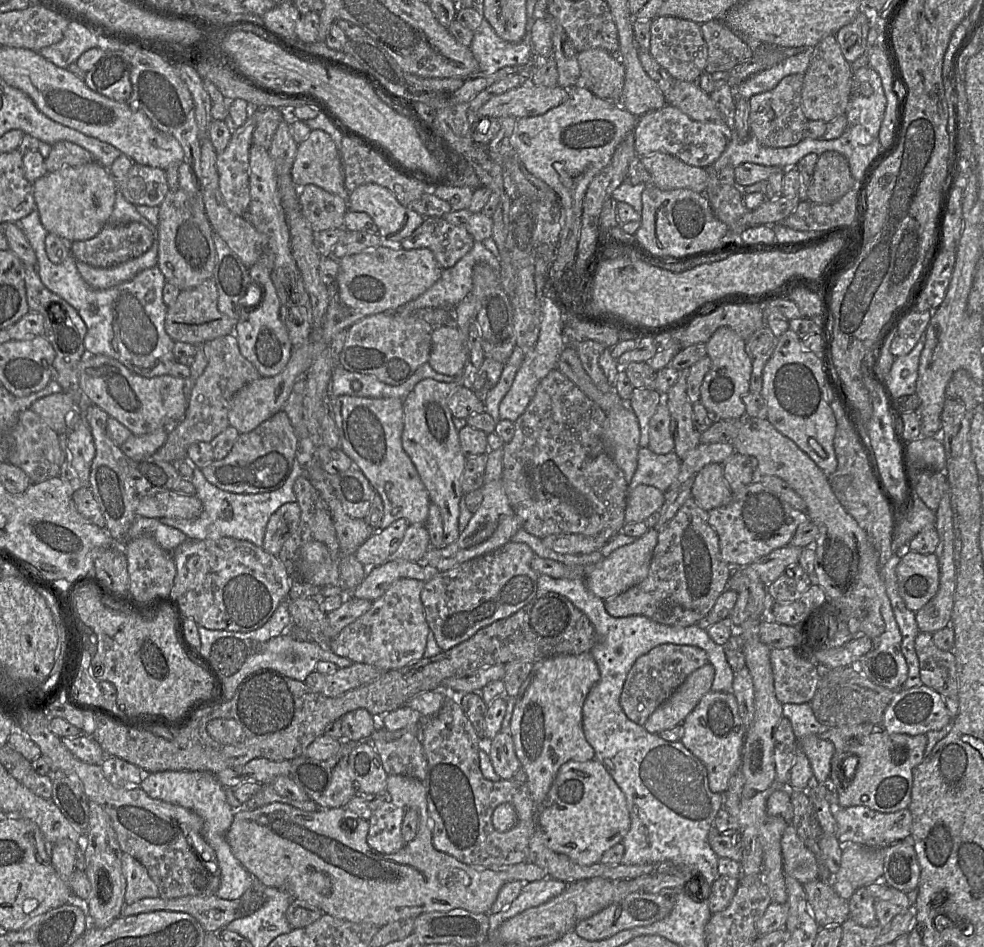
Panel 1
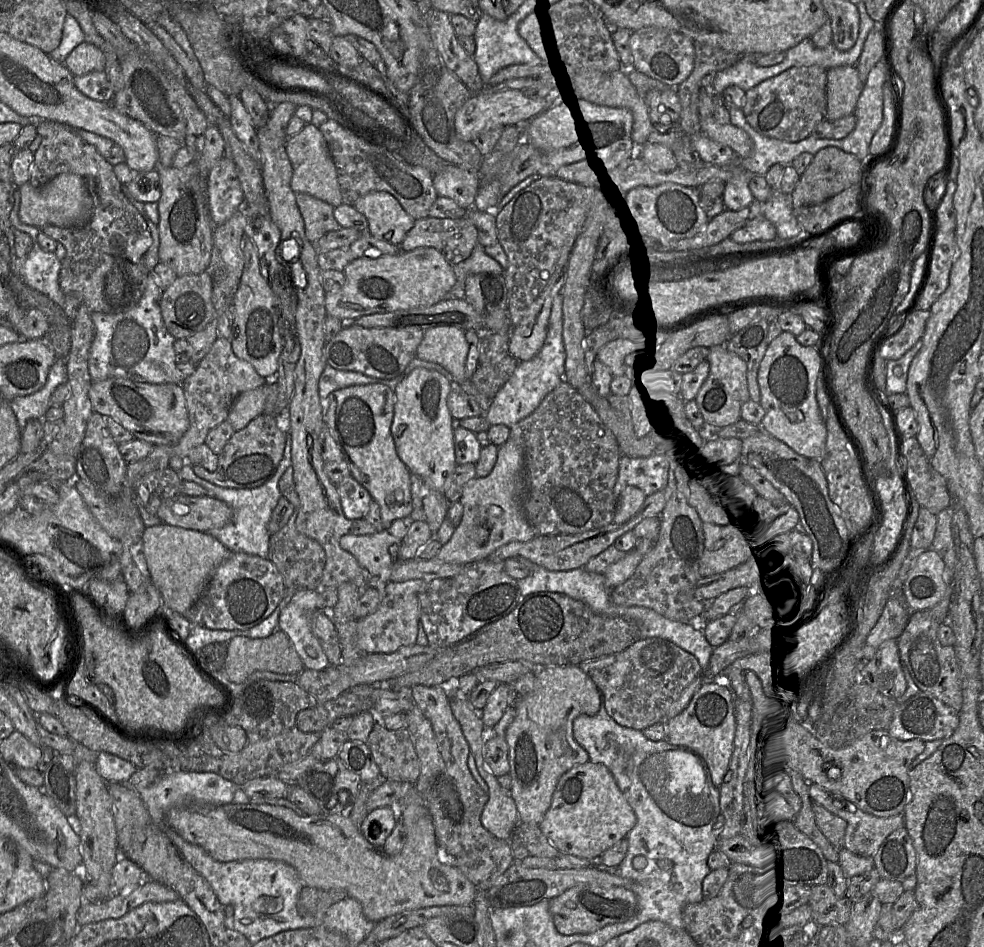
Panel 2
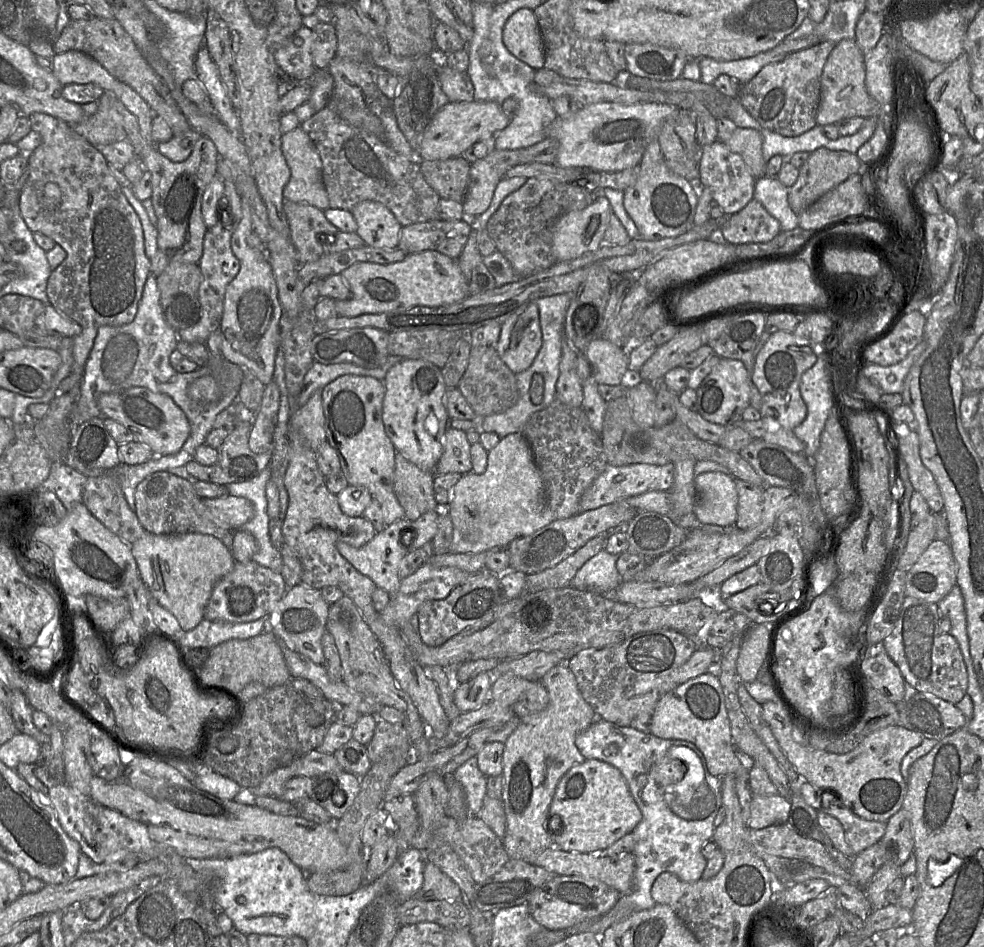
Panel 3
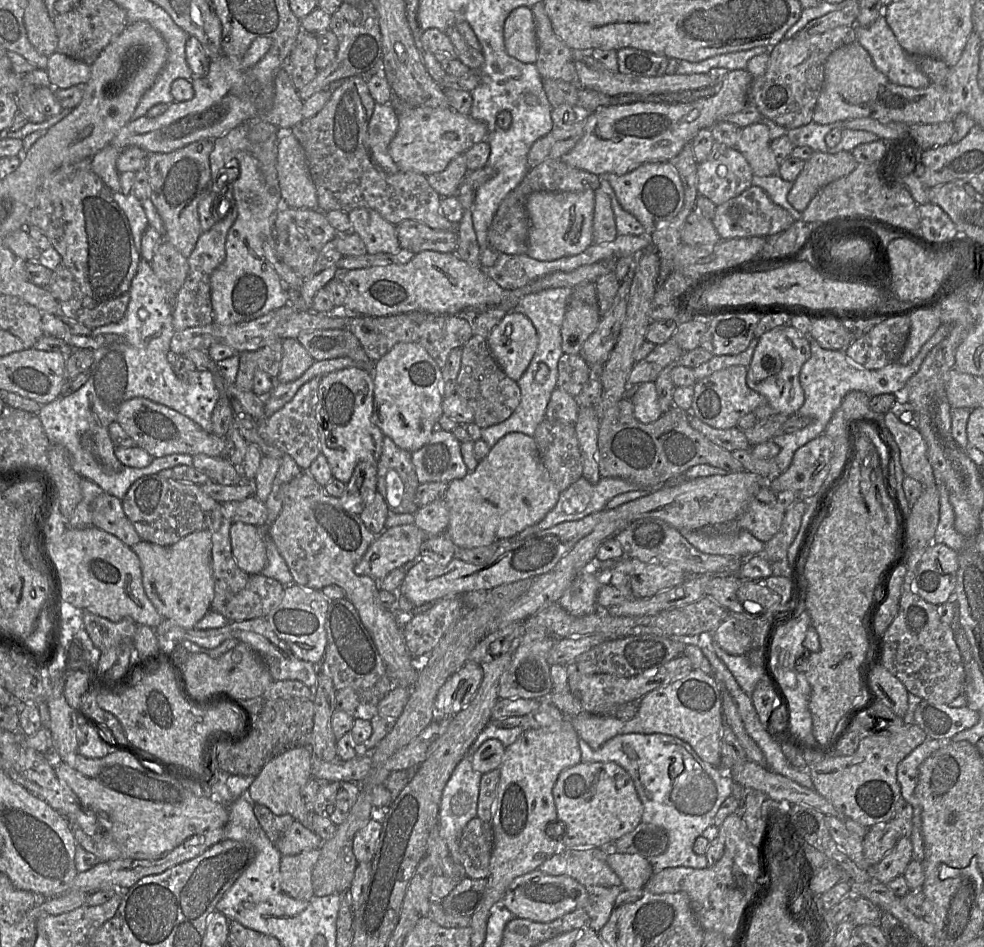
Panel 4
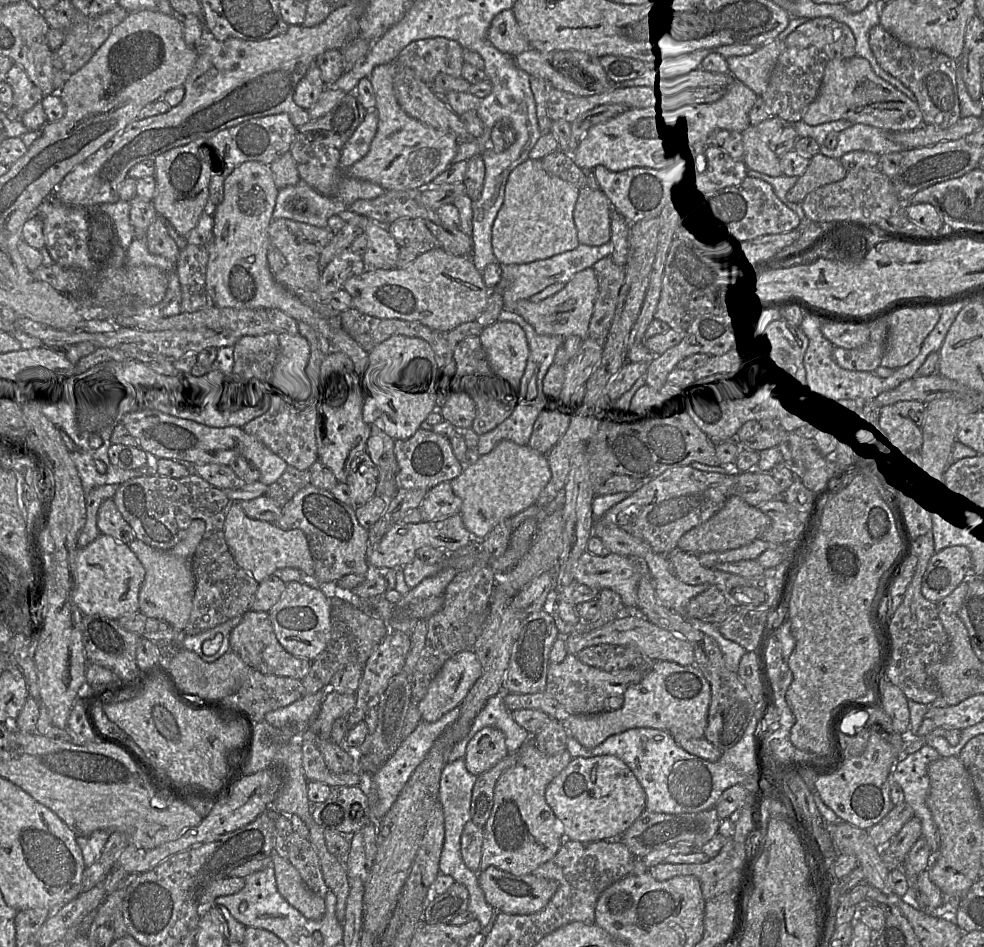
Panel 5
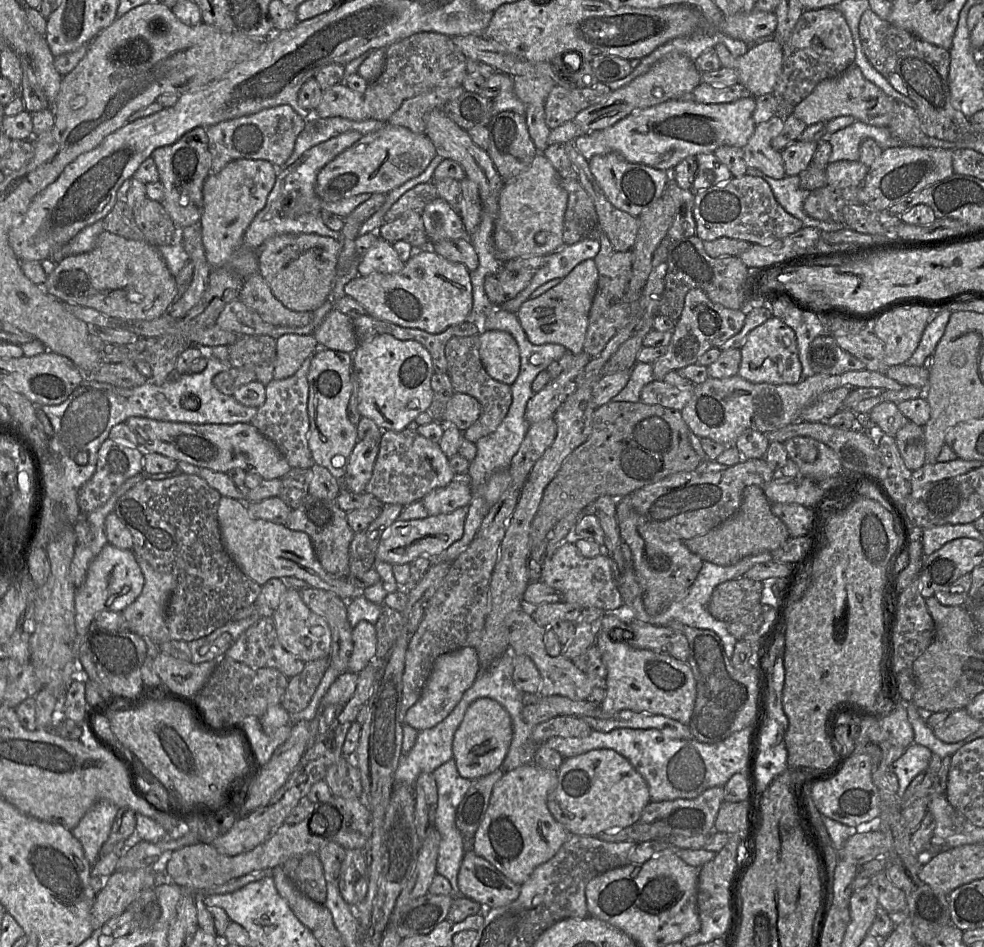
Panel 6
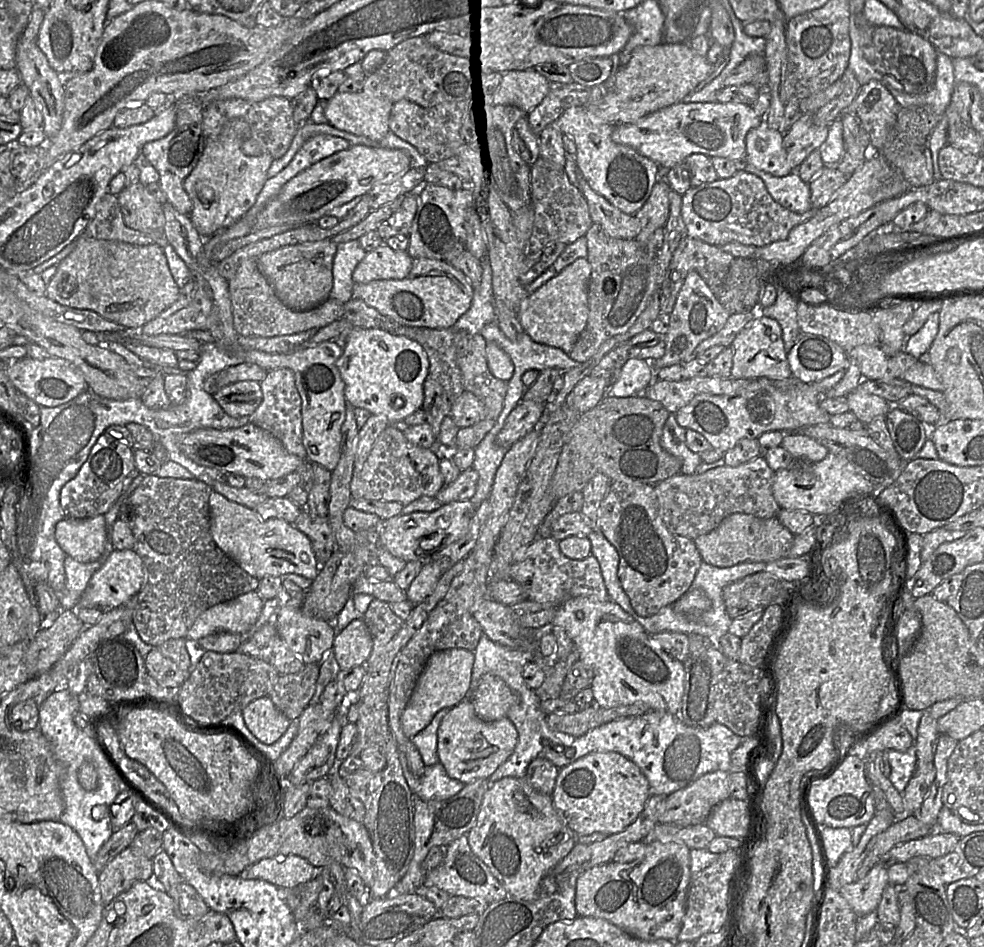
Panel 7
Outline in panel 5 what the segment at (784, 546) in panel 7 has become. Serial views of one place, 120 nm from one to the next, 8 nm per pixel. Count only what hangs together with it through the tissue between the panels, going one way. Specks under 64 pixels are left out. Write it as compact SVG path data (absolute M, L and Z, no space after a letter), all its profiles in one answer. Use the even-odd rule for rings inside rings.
M731 496L712 518L683 535L678 548L693 554L735 550L761 538L769 525L770 518L760 509L749 505L740 496Z

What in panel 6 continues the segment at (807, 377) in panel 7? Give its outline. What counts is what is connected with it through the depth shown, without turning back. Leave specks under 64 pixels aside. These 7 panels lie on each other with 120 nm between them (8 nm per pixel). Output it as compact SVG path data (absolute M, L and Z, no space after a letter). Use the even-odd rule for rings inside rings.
M821 335L811 342L809 363L814 374L823 375L837 375L865 369L865 364L839 347L832 335Z

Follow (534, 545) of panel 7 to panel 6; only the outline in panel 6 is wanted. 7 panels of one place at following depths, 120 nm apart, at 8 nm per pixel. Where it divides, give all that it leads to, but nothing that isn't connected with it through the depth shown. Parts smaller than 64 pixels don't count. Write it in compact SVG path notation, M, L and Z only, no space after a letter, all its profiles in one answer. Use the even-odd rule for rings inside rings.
M561 543L555 553L543 562L540 581L558 591L562 602L576 604L584 610L595 607L612 613L624 605L610 556L602 553L593 558L586 558L573 543Z

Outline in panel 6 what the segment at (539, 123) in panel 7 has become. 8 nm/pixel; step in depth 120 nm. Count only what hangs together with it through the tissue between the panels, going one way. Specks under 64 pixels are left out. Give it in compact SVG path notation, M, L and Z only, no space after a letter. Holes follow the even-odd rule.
M602 83L581 89L554 85L544 104L545 123L550 130L554 130L574 120L587 107L604 101L611 92L608 85Z

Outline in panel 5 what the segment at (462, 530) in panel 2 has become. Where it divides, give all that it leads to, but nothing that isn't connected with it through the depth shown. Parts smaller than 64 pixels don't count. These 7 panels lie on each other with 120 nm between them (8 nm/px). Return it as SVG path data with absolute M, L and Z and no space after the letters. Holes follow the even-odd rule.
M503 440L494 449L450 481L453 492L461 499L460 515L473 538L481 540L503 519L512 518L536 503L551 478L545 455L528 445Z

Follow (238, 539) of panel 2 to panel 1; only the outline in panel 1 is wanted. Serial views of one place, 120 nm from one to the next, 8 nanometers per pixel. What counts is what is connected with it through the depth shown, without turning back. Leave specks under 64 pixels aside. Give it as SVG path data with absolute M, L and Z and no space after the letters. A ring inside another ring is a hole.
M296 460L293 471L280 488L265 493L237 494L214 486L206 480L201 468L195 467L191 482L196 490L195 495L203 504L201 514L194 519L159 518L159 521L164 525L179 529L189 540L231 537L246 540L257 547L262 547L266 526L271 515L283 504L296 502L293 485L297 477L301 475L304 475L304 471Z

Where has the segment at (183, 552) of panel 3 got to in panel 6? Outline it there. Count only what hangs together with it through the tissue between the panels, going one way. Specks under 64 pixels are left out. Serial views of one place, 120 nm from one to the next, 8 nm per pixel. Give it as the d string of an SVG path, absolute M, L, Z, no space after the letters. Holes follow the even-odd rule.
M140 556L137 557L144 575L144 587L137 599L122 614L128 623L128 631L141 637L149 637L155 644L169 640L166 626L166 608L175 586L174 579L161 573Z

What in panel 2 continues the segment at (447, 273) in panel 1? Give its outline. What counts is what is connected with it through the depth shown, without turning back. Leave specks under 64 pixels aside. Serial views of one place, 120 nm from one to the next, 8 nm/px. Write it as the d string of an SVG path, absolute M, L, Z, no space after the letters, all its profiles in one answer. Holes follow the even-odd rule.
M478 243L467 259L453 265L453 271L456 277L456 284L448 293L448 298L446 299L464 298L464 284L469 275L478 273L503 274L501 265L495 259L488 256L484 248Z

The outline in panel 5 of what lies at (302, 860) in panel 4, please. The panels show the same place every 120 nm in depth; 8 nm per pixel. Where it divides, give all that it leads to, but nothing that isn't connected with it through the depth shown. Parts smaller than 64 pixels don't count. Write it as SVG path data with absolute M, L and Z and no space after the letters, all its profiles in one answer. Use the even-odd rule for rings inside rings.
M274 851L271 858L279 894L305 918L321 920L326 911L324 899L307 887L298 870L288 860Z

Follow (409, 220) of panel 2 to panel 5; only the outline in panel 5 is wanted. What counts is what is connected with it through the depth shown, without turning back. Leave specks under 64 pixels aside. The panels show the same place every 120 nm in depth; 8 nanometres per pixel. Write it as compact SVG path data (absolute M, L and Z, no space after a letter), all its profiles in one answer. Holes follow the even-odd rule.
M347 210L341 213L347 223L363 229L368 240L368 249L362 256L366 270L390 270L396 268L400 247L389 233L387 226Z

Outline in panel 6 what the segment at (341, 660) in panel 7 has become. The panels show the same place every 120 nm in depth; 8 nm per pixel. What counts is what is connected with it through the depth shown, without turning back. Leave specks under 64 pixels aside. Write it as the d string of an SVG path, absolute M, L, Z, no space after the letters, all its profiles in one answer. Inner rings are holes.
M360 621L352 629L353 650L348 663L348 672L359 673L375 659L377 634L375 624Z

